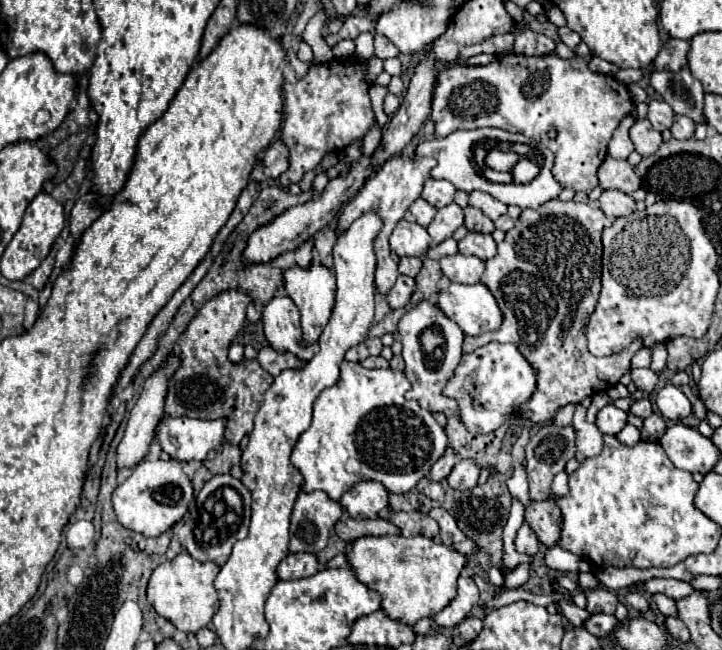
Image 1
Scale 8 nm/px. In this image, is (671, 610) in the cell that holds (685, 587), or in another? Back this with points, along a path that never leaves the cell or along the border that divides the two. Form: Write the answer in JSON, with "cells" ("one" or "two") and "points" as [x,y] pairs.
{"cells":"two","points":[[652,596],[655,594],[664,594],[665,596],[668,596],[669,598],[672,598],[674,601],[676,601]]}

